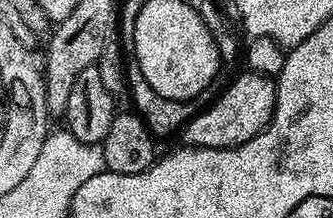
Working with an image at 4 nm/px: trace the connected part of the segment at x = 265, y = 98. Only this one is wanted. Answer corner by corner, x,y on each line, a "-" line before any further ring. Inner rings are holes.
243,71
243,76
238,76
234,81
227,83
219,94
217,100
210,107
203,109
187,121
181,129
181,143
191,148
239,148
244,142
256,138
265,132
270,121
274,118
274,107
278,97
277,83
269,76
261,76
255,72

